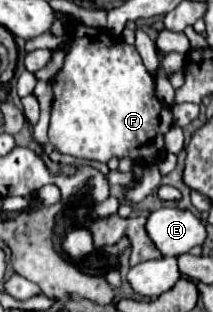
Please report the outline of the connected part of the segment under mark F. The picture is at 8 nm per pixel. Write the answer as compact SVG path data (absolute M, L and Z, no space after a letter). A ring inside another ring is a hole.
M75 22L71 26L69 46L71 50L67 52L65 64L55 74L51 84L55 98L49 124L49 142L55 146L55 150L85 160L109 162L113 156L129 156L133 160L153 164L155 156L161 156L165 152L163 136L171 128L173 116L171 110L157 100L155 78L145 70L135 46L117 40L105 28L89 28L81 22Z

